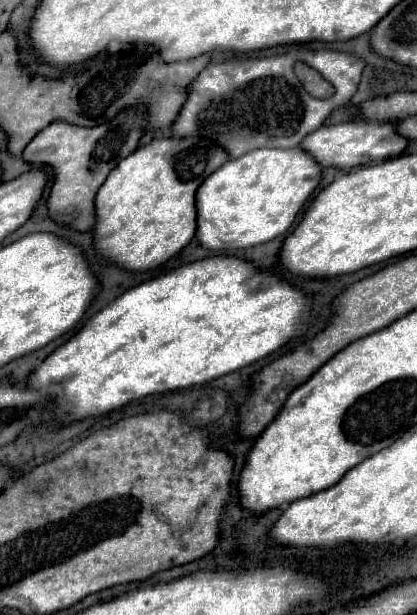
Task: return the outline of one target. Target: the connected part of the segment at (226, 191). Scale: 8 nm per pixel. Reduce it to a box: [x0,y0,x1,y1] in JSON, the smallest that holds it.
[196,147,322,249]

